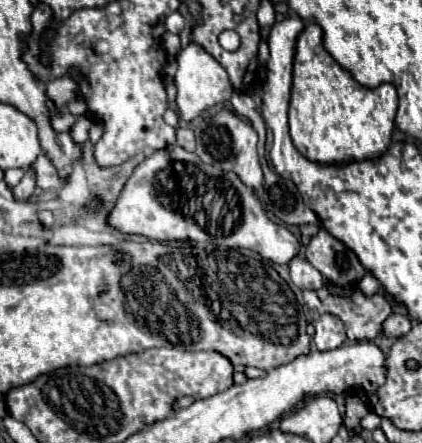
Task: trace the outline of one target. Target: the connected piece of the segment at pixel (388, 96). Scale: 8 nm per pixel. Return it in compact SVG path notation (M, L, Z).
M316 23L304 27L304 31L298 35L296 41L296 55L294 55L294 69L292 69L292 97L288 107L290 135L294 147L304 157L326 165L348 163L358 159L374 159L382 155L382 151L386 151L390 145L396 111L398 111L398 93L392 83L382 83L374 89L360 85L322 47L322 29Z

